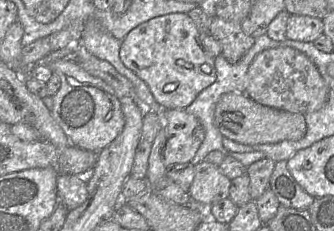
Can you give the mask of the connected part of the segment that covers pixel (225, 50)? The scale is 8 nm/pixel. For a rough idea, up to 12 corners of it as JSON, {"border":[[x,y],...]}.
{"border":[[213,17],[209,33],[237,63],[255,43],[241,23]]}

